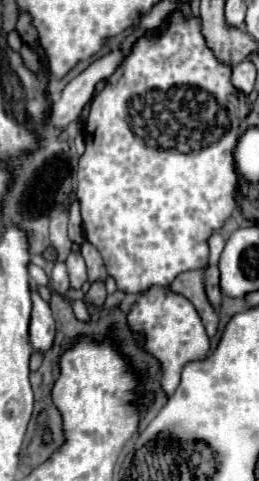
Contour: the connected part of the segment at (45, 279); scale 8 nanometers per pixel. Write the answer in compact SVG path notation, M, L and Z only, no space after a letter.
M29 264L29 276L37 286L49 286L49 276L43 272L43 268Z

